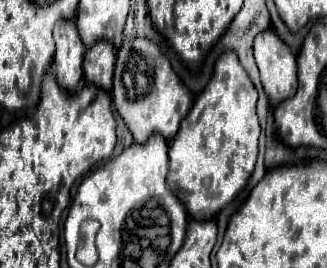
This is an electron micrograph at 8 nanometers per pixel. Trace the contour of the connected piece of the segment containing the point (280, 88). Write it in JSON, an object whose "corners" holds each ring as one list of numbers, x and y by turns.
{"corners":[[272,28,256,36,254,58,260,68,264,92,272,106,278,106,296,92,296,56]]}

